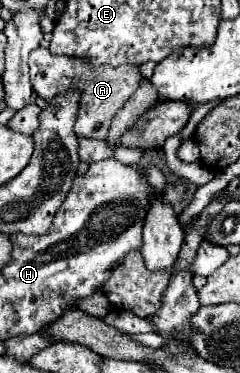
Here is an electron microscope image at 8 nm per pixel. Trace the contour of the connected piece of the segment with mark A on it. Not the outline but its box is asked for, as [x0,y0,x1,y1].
[30,48,144,140]

